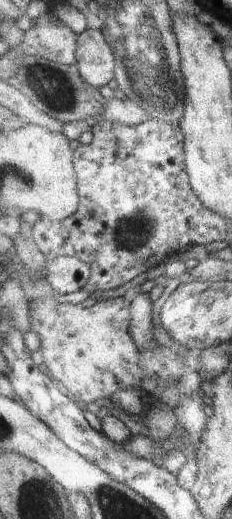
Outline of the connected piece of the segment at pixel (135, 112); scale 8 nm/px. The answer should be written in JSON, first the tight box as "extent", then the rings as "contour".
{"extent":[87,97,149,127],"contour":[[[114,97],[107,103],[105,114],[98,118],[90,118],[87,122],[93,127],[98,121],[111,120],[125,126],[139,126],[149,120],[146,108],[141,108],[129,97],[125,100]]]}

